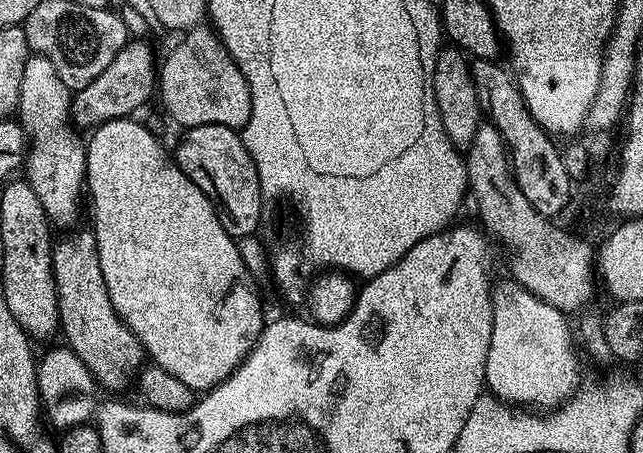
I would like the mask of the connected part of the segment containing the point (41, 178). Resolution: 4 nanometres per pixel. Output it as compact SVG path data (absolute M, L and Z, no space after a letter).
M39 54L29 55L22 70L22 90L18 105L18 120L23 124L30 136L30 147L26 153L26 179L29 186L38 194L38 202L42 202L42 210L46 210L49 221L53 225L70 224L80 212L80 192L86 188L86 144L83 139L75 136L75 131L67 132L64 127L69 127L72 98L74 92L58 78L58 70L54 70L54 62L48 56Z

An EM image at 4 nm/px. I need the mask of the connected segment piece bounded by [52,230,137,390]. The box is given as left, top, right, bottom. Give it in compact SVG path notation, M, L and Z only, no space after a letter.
M91 230L72 232L55 241L52 246L52 277L56 279L56 305L60 315L59 331L64 332L67 347L90 370L101 389L124 388L130 384L128 368L124 365L124 348L137 347L136 336L124 324L124 320L116 312L114 302L110 300L110 290L106 290L106 278L102 274L102 266L96 253L96 234Z

